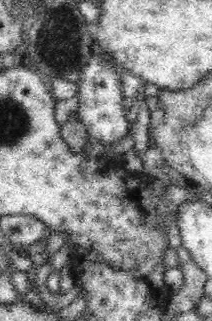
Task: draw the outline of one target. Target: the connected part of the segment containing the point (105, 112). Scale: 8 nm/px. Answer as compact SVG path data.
M98 50L89 55L89 61L83 67L81 79L77 84L79 85L79 91L76 93L79 98L77 114L85 125L89 138L109 145L127 137L132 124L125 118L126 112L122 106L125 97L120 88L120 79L113 67L100 56Z

